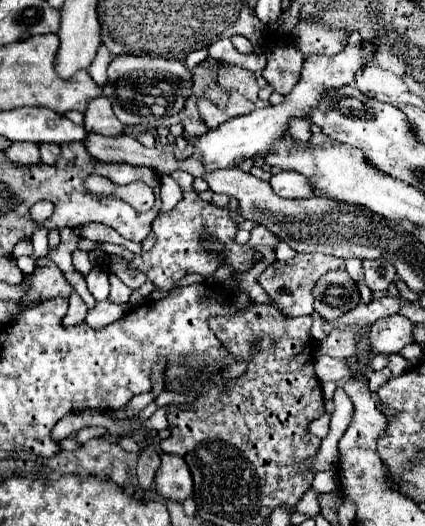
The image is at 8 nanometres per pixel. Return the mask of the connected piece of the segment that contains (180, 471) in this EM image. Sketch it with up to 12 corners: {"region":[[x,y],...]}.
{"region":[[162,454],[154,478],[160,496],[192,498],[192,474],[176,454]]}

